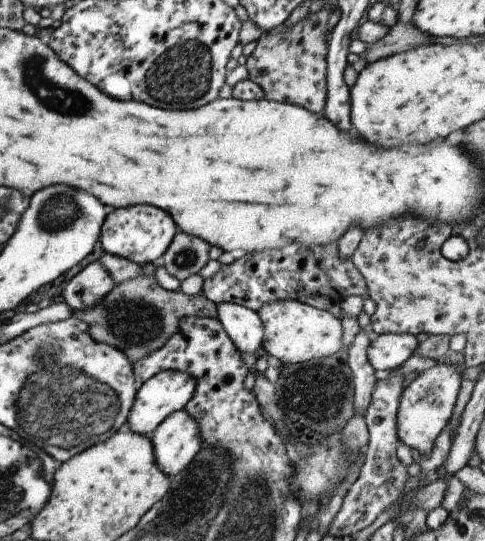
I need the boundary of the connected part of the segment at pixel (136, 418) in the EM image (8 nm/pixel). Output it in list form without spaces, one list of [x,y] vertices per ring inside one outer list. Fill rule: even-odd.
[[[160,371],[143,381],[136,389],[132,406],[125,420],[124,429],[149,437],[157,428],[159,422],[162,422],[174,411],[182,410],[184,405],[192,398],[194,379],[178,371]]]

